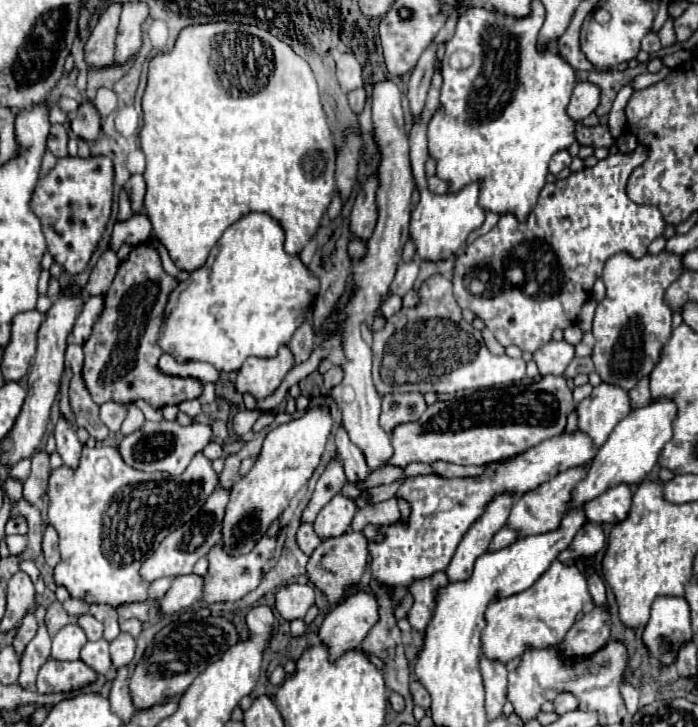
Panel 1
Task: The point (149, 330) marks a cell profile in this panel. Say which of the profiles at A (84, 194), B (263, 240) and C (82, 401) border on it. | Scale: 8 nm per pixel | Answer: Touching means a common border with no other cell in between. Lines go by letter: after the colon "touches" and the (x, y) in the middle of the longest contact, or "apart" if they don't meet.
A: apart
B: touches (163, 319)
C: touches (88, 391)

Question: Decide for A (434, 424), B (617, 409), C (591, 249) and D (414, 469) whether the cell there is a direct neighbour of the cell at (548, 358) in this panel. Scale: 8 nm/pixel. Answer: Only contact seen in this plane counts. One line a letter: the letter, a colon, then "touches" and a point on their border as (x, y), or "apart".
A: touches (552, 374)
B: apart
C: touches (542, 346)
D: apart

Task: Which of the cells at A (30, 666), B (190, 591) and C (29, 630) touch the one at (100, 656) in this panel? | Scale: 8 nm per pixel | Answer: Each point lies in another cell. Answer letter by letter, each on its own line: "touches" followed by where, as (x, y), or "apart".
A: apart
B: apart
C: apart

